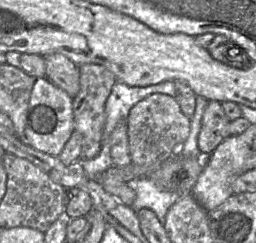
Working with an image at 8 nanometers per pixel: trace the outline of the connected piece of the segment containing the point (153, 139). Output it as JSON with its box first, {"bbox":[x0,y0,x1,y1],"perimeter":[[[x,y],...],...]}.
{"bbox":[126,93,190,166],"perimeter":[[[155,93],[132,107],[126,120],[131,164],[158,166],[172,155],[175,145],[184,143],[190,134],[190,119],[173,96]]]}

